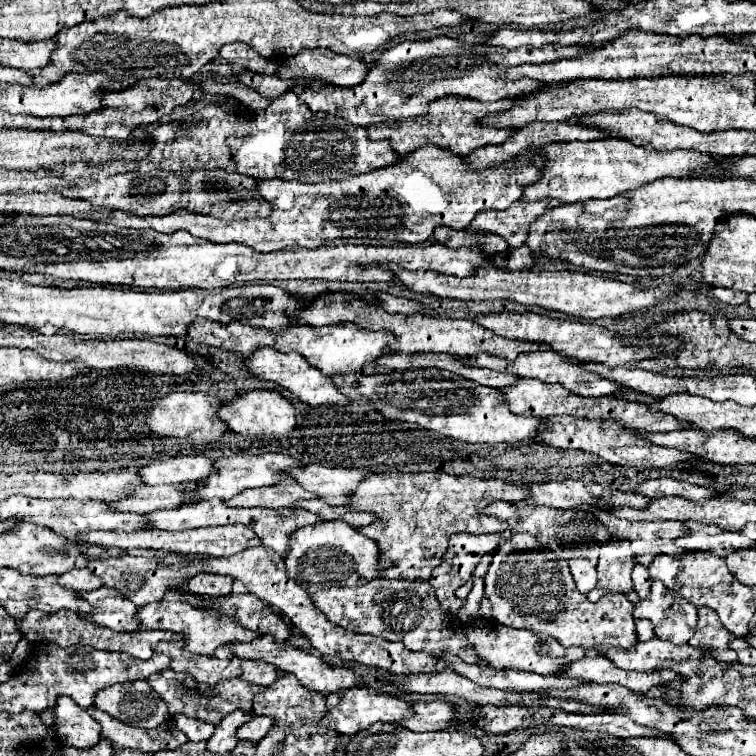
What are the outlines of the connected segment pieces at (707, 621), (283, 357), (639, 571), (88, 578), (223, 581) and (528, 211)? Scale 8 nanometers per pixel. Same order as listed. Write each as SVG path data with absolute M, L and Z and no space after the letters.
M700 606L696 632L694 632L690 644L706 648L706 650L714 650L716 654L712 654L712 656L718 662L736 662L736 652L732 652L728 648L730 638L732 638L732 634L724 628L724 624L720 624L716 612L712 608Z
M262 348L258 352L254 352L252 356L246 358L248 362L248 372L254 374L256 378L262 378L262 380L272 380L276 384L280 384L282 388L286 390L292 390L302 402L306 404L312 404L312 406L322 406L322 404L338 404L338 406L348 406L352 400L340 392L340 388L334 386L334 382L324 376L318 368L312 368L304 356L296 354L296 352L290 352L290 354L282 354L274 348Z
M636 564L634 570L632 570L632 576L636 576L636 592L638 592L638 596L640 596L640 598L642 598L642 596L646 598L646 596L648 596L648 590L650 590L650 584L652 584L646 566Z
M72 568L70 572L60 576L60 584L68 586L68 588L72 588L76 592L88 592L88 590L100 588L102 580L98 576L92 576L92 572L88 572L86 568L82 568L82 570Z
M200 572L188 580L188 590L198 596L228 596L232 592L232 582L230 576Z
M538 200L538 202L514 202L508 206L508 210L496 212L496 210L484 210L480 212L470 228L476 232L494 232L506 238L510 246L520 246L528 238L528 228L536 218L544 216L546 210L552 206L560 206L560 202L554 200Z

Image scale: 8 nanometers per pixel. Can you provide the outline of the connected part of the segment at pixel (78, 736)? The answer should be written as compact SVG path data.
M68 696L56 698L52 706L54 712L54 732L56 740L62 746L74 748L90 748L100 740L100 724L76 702L68 700Z

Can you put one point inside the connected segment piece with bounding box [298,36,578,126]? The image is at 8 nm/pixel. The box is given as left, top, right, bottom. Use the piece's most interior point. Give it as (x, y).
(407, 76)

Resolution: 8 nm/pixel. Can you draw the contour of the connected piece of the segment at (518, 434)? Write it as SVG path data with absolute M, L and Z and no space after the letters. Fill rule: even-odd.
M438 368L362 376L358 384L360 392L370 398L376 410L388 420L406 420L462 442L532 442L536 432L546 424L546 420L538 416L512 414L500 390L466 378L444 378L444 370Z

